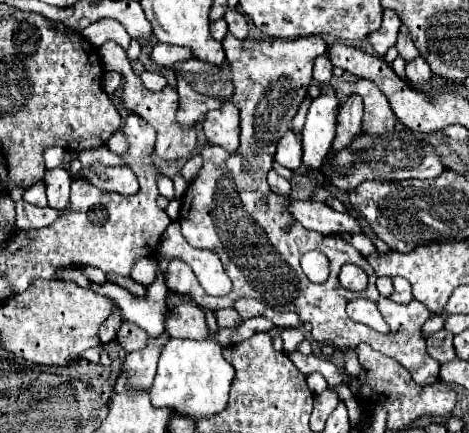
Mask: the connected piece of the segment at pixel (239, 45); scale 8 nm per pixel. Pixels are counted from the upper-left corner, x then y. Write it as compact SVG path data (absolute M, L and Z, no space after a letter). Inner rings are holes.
M226 33L222 45L232 67L236 87L230 101L240 111L240 147L234 155L228 155L224 149L212 149L212 145L204 147L204 165L184 193L186 201L180 209L180 225L182 235L190 245L216 251L222 257L224 271L232 281L232 291L226 297L210 297L194 277L192 267L180 259L172 259L164 269L166 287L176 293L186 293L202 309L212 311L232 307L240 297L252 297L276 311L294 311L300 321L312 325L312 337L316 341L334 343L338 349L358 347L360 341L366 341L372 345L372 349L396 359L412 375L414 383L432 385L438 381L440 365L426 353L426 343L420 333L432 311L416 299L414 303L400 305L382 297L376 289L376 273L370 269L370 265L366 265L366 259L360 255L360 251L336 235L322 235L302 229L302 225L298 225L284 209L290 197L278 197L266 183L266 173L272 167L278 141L286 135L300 103L306 99L306 89L312 81L314 59L326 55L328 45L320 37L300 37L294 41L248 41L236 39L232 33ZM308 251L322 251L330 259L330 277L324 285L308 281L300 269L300 257ZM346 263L354 263L366 271L368 287L364 291L346 291L340 285L338 273ZM358 297L370 299L378 305L380 313L390 325L390 333L382 335L362 323L348 319L346 305Z

